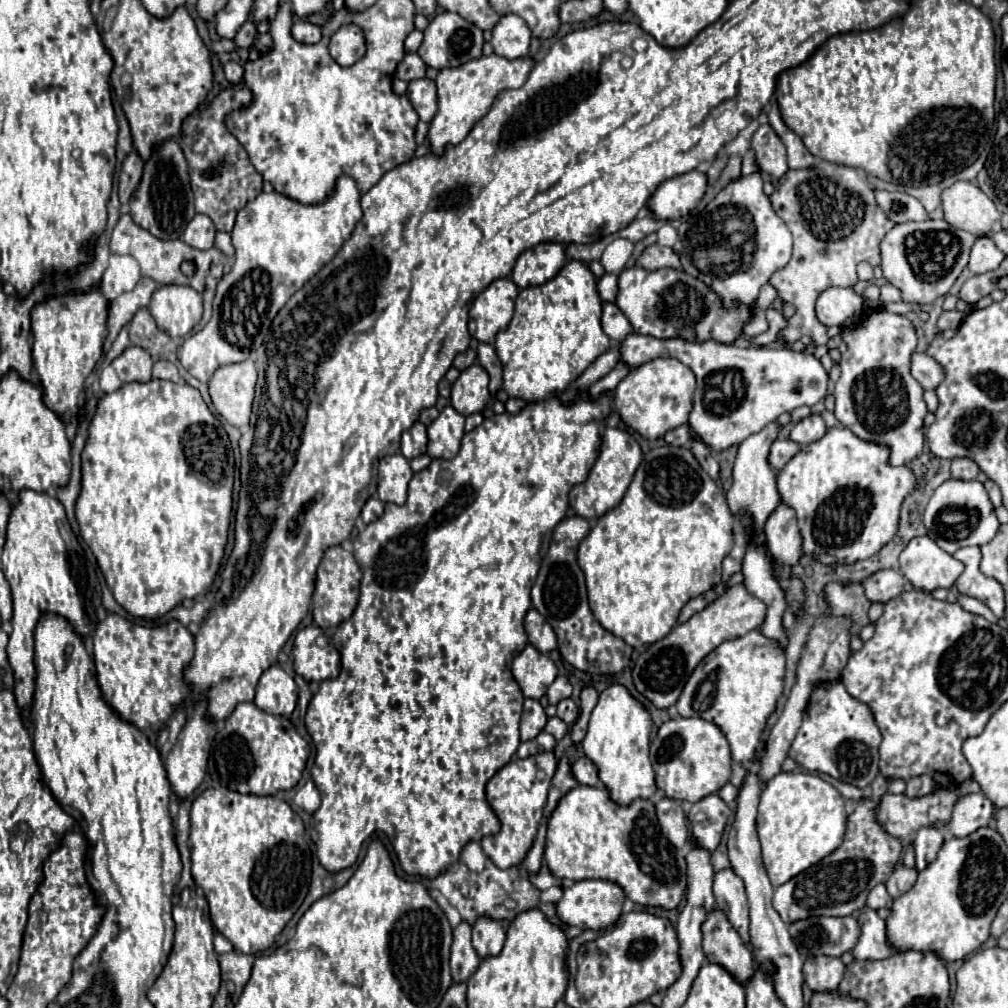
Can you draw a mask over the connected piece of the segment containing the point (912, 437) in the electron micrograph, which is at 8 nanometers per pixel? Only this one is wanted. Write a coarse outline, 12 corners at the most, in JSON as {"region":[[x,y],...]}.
{"region":[[873,310],[849,346],[835,418],[889,448],[923,454],[923,388],[909,374],[913,324]]}

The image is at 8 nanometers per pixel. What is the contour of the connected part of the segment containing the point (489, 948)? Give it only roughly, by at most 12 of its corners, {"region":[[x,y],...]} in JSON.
{"region":[[479,918],[473,948],[479,958],[499,956],[505,944],[501,922]]}

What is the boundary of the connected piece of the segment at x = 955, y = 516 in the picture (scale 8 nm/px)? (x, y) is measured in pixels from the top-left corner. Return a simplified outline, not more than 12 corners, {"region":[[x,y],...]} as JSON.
{"region":[[947,480],[925,508],[927,536],[953,554],[987,544],[999,520],[981,482]]}

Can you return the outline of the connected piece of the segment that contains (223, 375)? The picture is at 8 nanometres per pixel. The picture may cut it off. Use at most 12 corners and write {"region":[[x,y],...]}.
{"region":[[219,366],[209,380],[215,410],[249,428],[257,368]]}

